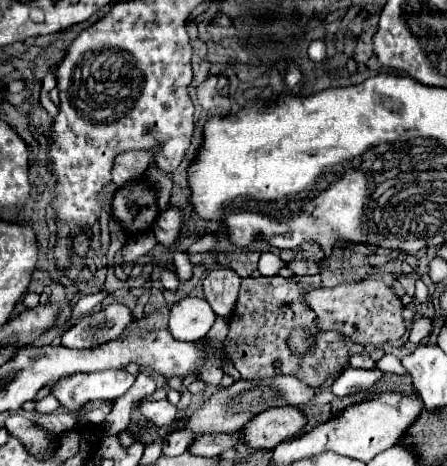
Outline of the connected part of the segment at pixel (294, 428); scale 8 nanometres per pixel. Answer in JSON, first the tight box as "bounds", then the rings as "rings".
{"bounds":[243,407,307,449],"rings":[[[271,407],[261,411],[257,417],[253,417],[243,429],[245,429],[245,445],[253,447],[253,449],[275,449],[279,443],[289,441],[293,437],[297,437],[303,427],[307,425],[307,415],[297,409],[297,407]]]}

